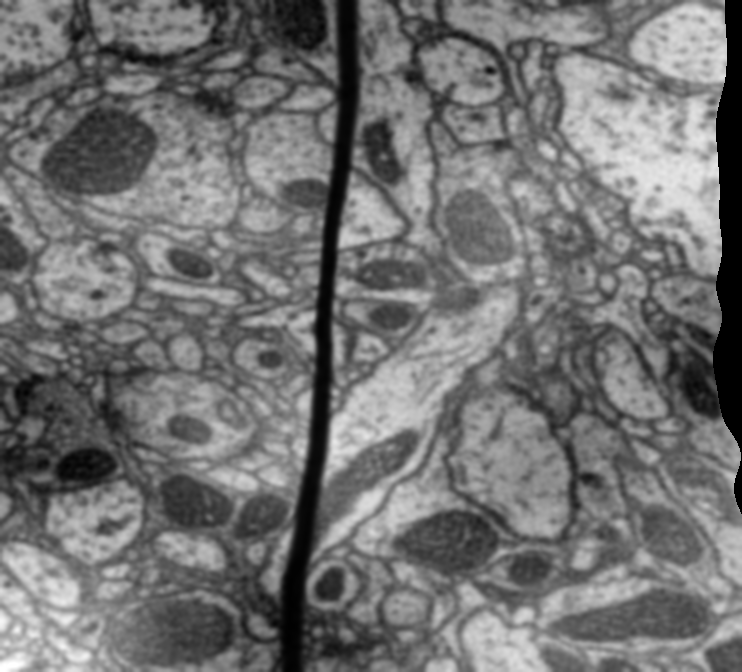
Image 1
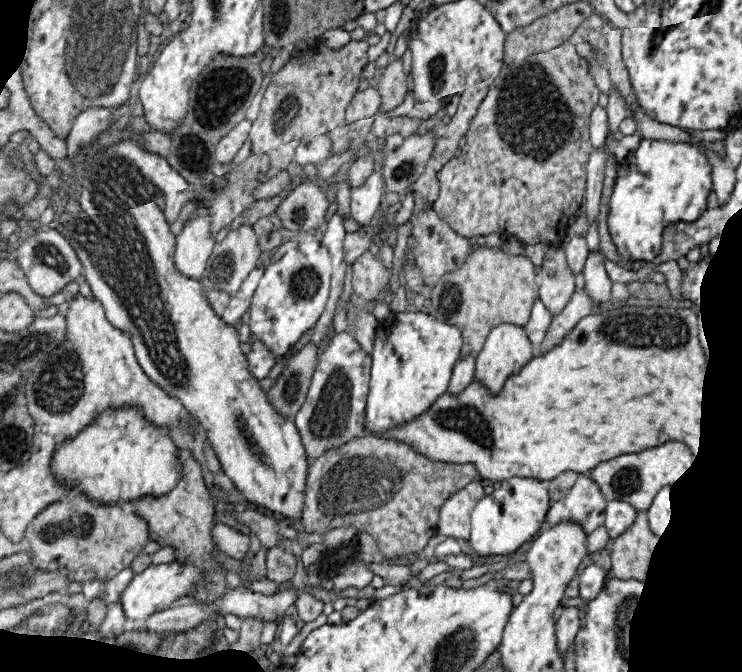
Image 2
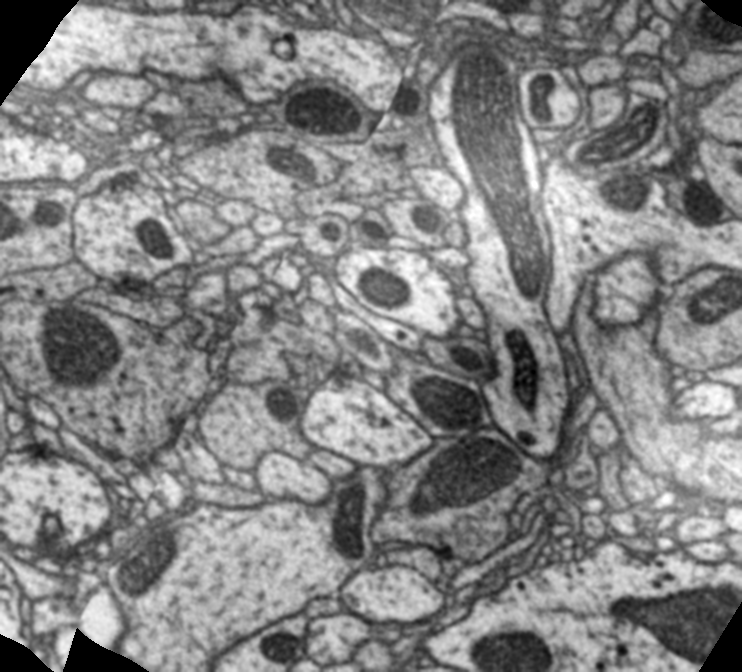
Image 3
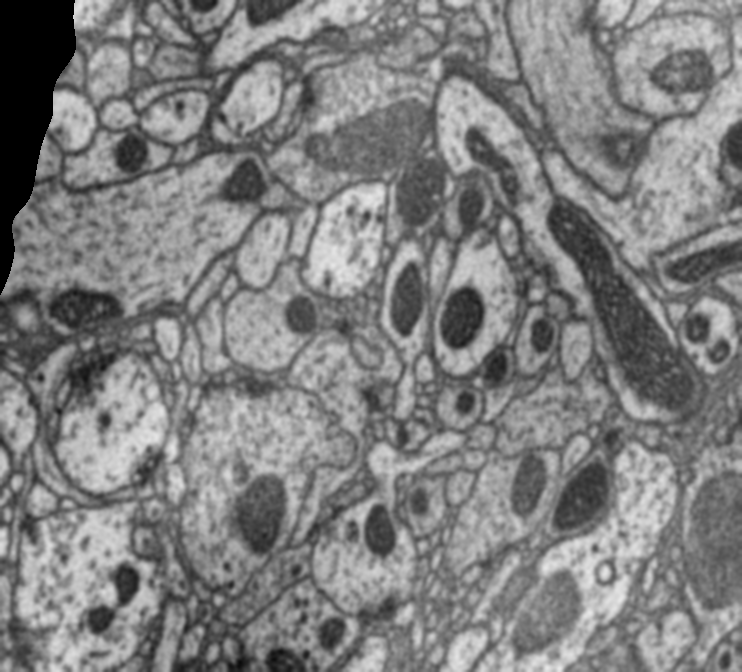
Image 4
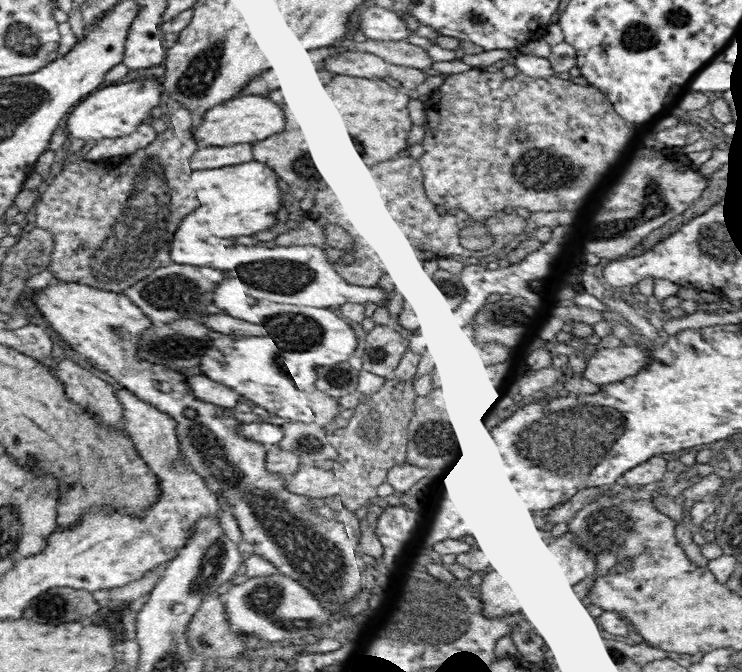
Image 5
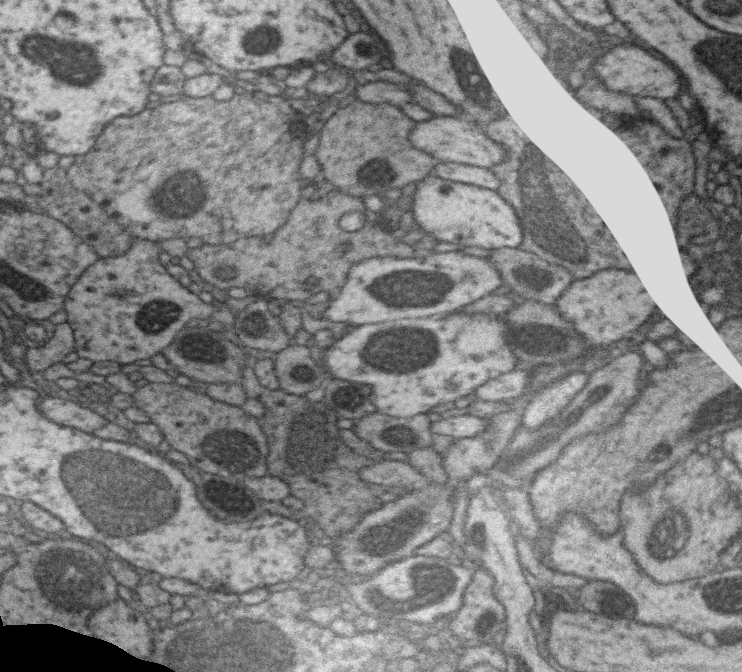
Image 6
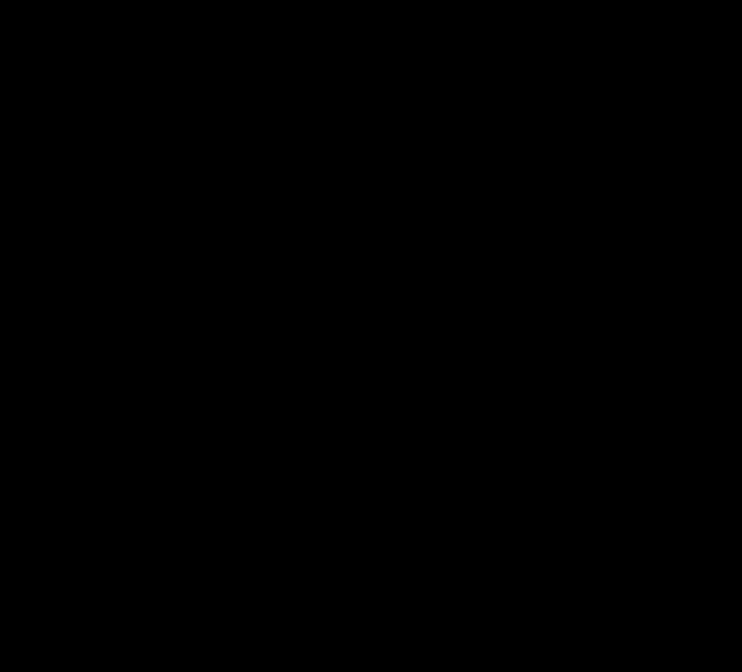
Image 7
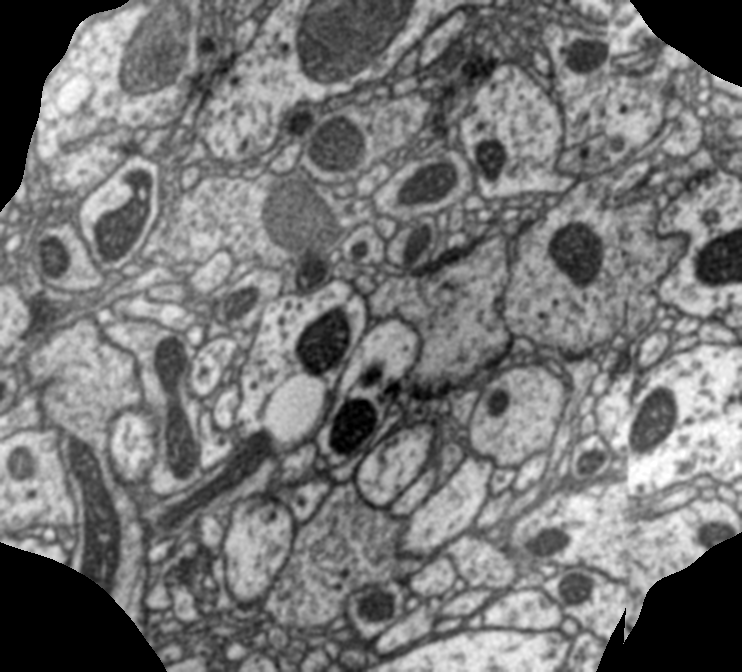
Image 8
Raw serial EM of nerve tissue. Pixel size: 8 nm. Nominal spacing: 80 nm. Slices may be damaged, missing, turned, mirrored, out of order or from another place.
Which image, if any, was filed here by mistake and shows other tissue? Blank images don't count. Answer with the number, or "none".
none

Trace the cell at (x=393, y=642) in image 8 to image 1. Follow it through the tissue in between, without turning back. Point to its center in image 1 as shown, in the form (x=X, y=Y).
(x=466, y=73)

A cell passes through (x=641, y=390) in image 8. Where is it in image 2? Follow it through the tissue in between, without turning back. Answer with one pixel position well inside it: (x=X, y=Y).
(x=662, y=182)

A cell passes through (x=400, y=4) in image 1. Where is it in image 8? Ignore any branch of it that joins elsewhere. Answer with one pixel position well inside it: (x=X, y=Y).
(x=525, y=609)

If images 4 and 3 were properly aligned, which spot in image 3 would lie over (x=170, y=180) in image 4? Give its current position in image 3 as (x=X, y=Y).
(x=290, y=600)

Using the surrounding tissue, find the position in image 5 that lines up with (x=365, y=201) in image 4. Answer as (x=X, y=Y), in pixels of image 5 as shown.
(x=197, y=245)

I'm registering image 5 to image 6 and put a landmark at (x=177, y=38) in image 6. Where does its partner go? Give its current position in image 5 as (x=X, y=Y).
(x=551, y=16)

